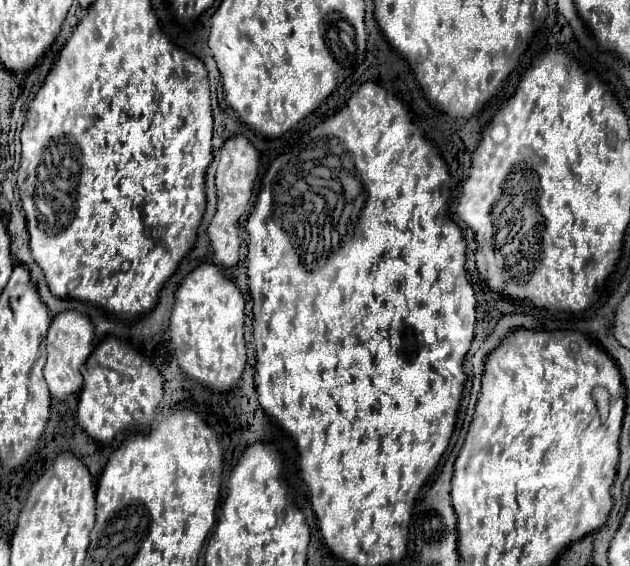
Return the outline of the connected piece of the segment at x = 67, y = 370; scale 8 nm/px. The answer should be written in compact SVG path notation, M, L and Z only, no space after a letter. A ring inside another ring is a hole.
M66 310L60 312L50 328L48 328L48 336L46 336L46 352L48 352L48 360L44 366L44 378L48 382L50 394L58 400L64 400L66 396L78 392L82 388L82 374L80 374L80 366L86 362L86 358L92 352L92 338L94 338L94 326L90 322L90 318Z

